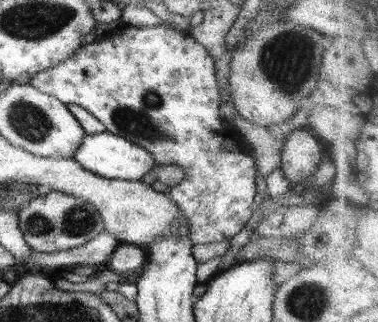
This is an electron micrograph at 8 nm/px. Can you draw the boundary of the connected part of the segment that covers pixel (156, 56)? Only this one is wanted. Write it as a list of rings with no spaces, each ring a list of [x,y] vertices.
[[[166,24],[155,26],[152,28],[136,28],[133,26],[124,26],[121,28],[120,34],[113,35],[101,40],[94,40],[91,44],[84,45],[83,48],[78,49],[74,56],[63,60],[60,64],[54,65],[54,68],[47,68],[42,72],[37,72],[30,77],[29,85],[37,88],[40,92],[44,92],[57,98],[60,102],[71,105],[78,105],[85,108],[92,113],[104,126],[105,130],[112,134],[126,137],[134,144],[139,144],[151,152],[155,158],[155,164],[163,165],[178,165],[183,168],[184,180],[180,184],[170,188],[166,193],[178,205],[181,214],[186,217],[189,224],[189,239],[193,245],[196,244],[212,244],[212,242],[222,242],[222,240],[229,240],[235,234],[238,234],[248,220],[252,216],[254,208],[254,198],[256,198],[256,162],[251,156],[248,156],[247,149],[244,147],[244,139],[241,133],[232,125],[226,125],[226,122],[220,120],[220,103],[221,96],[219,93],[220,85],[216,78],[215,62],[212,55],[208,52],[202,44],[199,44],[191,38],[190,34],[176,31],[168,28]]]

